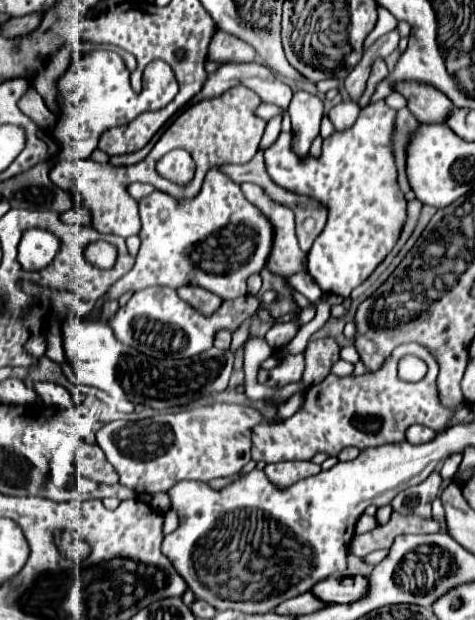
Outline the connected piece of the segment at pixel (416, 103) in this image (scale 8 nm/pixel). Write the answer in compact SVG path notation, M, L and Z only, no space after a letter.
M392 82L392 90L406 98L408 110L422 124L442 124L454 108L434 86L424 86L420 82Z

